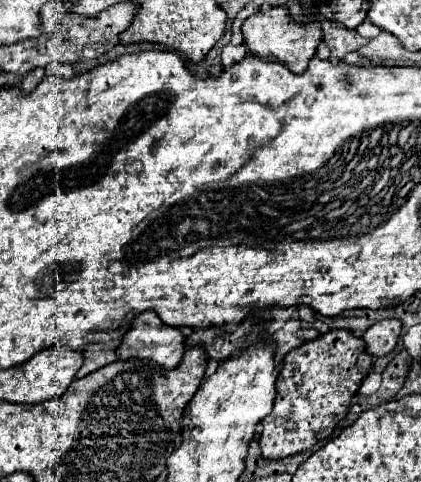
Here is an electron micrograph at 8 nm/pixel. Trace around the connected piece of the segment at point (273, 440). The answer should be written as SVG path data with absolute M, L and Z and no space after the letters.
M333 329L325 335L319 335L313 341L305 341L293 351L289 351L283 359L283 367L277 379L277 397L273 411L261 421L261 437L259 447L265 459L283 459L289 455L297 455L305 449L311 449L317 441L331 435L335 425L345 419L353 397L357 395L361 381L371 371L371 355L365 349L365 343L361 337L355 337L351 331L345 329Z

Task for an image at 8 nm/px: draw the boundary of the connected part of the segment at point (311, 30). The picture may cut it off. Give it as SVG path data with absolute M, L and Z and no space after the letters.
M271 7L263 13L251 15L249 19L245 19L241 31L243 31L243 43L249 55L255 55L269 63L281 63L293 73L303 73L307 69L309 59L315 55L317 45L321 43L321 25L319 23L311 23L311 25L293 23L285 7Z

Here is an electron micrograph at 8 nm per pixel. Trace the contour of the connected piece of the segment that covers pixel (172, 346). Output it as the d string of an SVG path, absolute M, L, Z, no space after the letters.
M143 311L131 321L129 331L117 347L117 357L153 359L155 363L173 369L179 365L185 351L183 339L185 337L177 327L165 325L157 313Z

